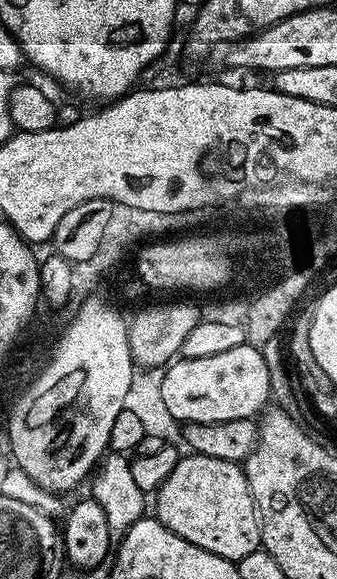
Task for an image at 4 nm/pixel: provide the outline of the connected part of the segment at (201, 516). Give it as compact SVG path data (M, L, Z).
M192 453L181 456L154 494L154 516L167 529L233 563L261 548L260 518L250 495L243 468L235 461L210 459L210 455Z

